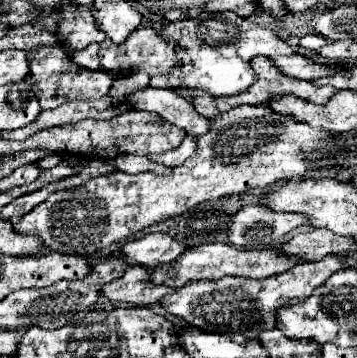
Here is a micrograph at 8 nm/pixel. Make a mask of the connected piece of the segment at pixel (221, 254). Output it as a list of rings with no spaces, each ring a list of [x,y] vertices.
[[[213,242],[213,244],[201,244],[195,248],[185,250],[175,262],[157,266],[151,270],[151,284],[165,284],[173,288],[181,288],[191,280],[217,280],[223,276],[245,276],[245,278],[269,278],[275,274],[281,274],[297,264],[295,258],[287,258],[279,254],[277,250],[241,250],[229,244]]]

